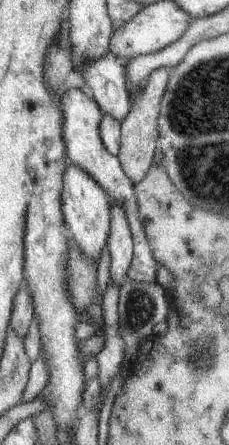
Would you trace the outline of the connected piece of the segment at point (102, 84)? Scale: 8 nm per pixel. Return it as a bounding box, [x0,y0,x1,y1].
[78,51,130,121]

